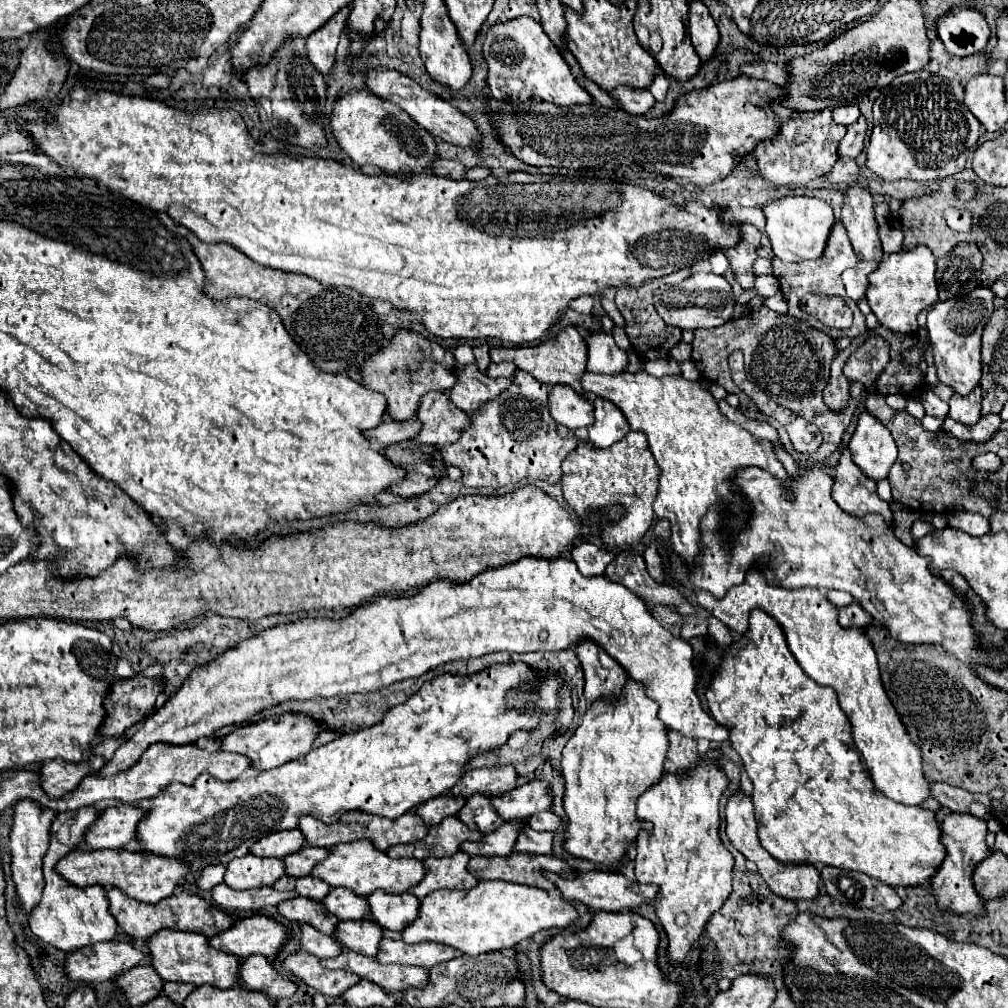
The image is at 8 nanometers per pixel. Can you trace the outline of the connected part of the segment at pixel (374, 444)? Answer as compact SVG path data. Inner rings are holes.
M384 419L378 427L364 431L364 435L370 441L370 447L378 451L378 449L384 449L392 443L412 439L418 431L420 431L420 421L416 421L416 419L412 419L412 421Z

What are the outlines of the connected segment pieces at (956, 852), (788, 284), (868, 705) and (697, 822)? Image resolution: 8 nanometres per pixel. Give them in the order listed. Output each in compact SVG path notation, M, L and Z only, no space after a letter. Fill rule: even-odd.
M950 813L944 823L942 823L942 843L946 847L946 859L942 863L942 867L936 871L936 875L932 875L930 885L934 891L936 901L940 903L938 907L942 907L944 911L954 911L958 915L982 915L984 907L982 907L982 899L976 893L974 885L972 885L972 869L976 867L976 863L980 863L984 859L984 855L990 855L988 845L986 845L986 821L976 819L974 815L966 815L966 813Z
M834 223L832 235L828 237L828 247L824 249L824 255L822 255L820 259L814 259L814 261L800 261L800 263L784 263L784 261L780 261L780 259L774 259L774 261L772 261L772 265L774 265L772 275L774 275L774 277L778 279L778 283L780 283L780 291L782 291L784 299L786 299L786 303L788 303L788 315L792 315L792 317L796 317L796 319L802 319L802 321L808 321L810 325L816 325L816 319L810 317L810 315L804 315L804 311L802 311L800 305L798 305L798 301L802 299L802 295L806 295L806 293L814 293L814 295L826 293L827 296L844 297L844 301L848 303L848 307L850 307L852 313L854 313L854 323L852 323L850 329L838 331L836 337L846 335L846 337L854 339L854 337L862 335L862 333L866 331L864 315L862 315L862 311L856 307L856 303L846 297L842 279L840 279L842 271L848 269L848 267L852 267L852 265L856 265L856 261L858 261L858 257L856 257L852 245L850 245L850 239L848 239L848 235L846 235L842 223Z
M752 567L742 585L730 587L724 599L716 599L706 591L696 593L698 605L708 609L726 627L744 633L748 629L748 615L760 607L772 615L784 629L790 651L800 667L818 685L828 685L838 693L840 707L852 723L852 737L856 749L866 761L870 777L878 791L902 805L922 805L930 797L930 783L924 779L920 747L912 743L904 723L896 715L880 679L874 647L862 629L844 629L838 623L836 607L818 589L780 589L768 585L764 573Z
M708 751L684 777L666 773L660 783L638 799L640 819L650 821L654 829L652 835L640 833L636 841L636 881L658 885L654 911L668 937L666 955L672 967L686 959L706 921L724 905L732 891L734 859L718 837L718 803L722 791L728 787L726 775L714 763L718 755L718 751Z

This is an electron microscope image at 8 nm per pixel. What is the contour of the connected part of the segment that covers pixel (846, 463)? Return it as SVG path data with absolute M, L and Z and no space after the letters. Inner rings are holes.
M848 447L842 449L840 463L832 485L832 499L850 515L864 517L868 513L880 513L888 525L892 525L892 511L886 501L876 493L876 481L868 479L852 461Z

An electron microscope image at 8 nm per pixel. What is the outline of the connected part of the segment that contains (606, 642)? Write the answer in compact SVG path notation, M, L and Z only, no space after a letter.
M524 557L516 563L508 563L504 567L496 567L496 569L488 569L488 571L482 571L480 575L472 577L468 583L448 583L446 579L438 579L434 583L430 583L428 587L422 587L416 595L412 597L400 597L400 599L376 599L368 605L362 605L358 607L354 613L350 613L348 617L344 619L324 619L324 617L306 617L306 619L300 619L300 621L294 621L294 623L284 623L284 625L278 625L274 629L266 629L262 635L254 637L254 639L248 639L244 643L240 643L238 647L234 649L228 649L224 655L220 655L216 661L208 663L208 667L198 667L190 679L186 679L186 683L178 689L178 693L174 693L162 707L158 707L150 717L144 719L142 727L128 739L124 741L118 751L114 753L112 757L112 767L132 767L140 755L154 743L166 743L166 745L188 745L188 743L194 743L198 741L200 737L212 737L214 731L226 727L226 725L232 725L232 723L244 723L248 719L252 719L254 715L258 715L262 709L268 709L272 705L278 705L286 699L314 699L316 695L322 695L322 697L334 697L334 695L350 695L350 693L370 693L370 691L378 691L382 687L388 687L396 681L404 681L404 679L410 679L410 677L420 677L424 675L430 667L438 667L438 665L444 665L448 661L456 661L456 659L474 659L474 657L482 657L482 655L488 655L488 653L494 653L494 651L512 651L512 653L528 653L528 651L560 651L560 649L566 649L570 645L576 645L580 639L584 637L590 637L592 641L596 641L598 645L602 645L602 649L612 657L616 659L626 671L628 675L642 683L646 687L646 693L652 695L652 699L658 701L660 705L660 711L658 711L658 719L668 725L672 731L678 731L682 733L684 737L692 737L692 739L708 739L708 741L716 741L716 743L722 743L730 737L730 731L724 727L724 725L718 725L714 719L710 719L710 715L702 709L700 705L700 699L696 695L696 683L698 683L698 677L696 677L696 669L694 669L694 651L690 647L688 641L684 639L678 639L678 637L672 637L648 611L646 611L646 605L632 593L628 591L624 585L618 585L614 581L610 581L608 577L584 577L580 575L580 571L576 569L576 563L572 563L572 559L562 559L562 557L556 557L556 559L536 559L536 557Z

